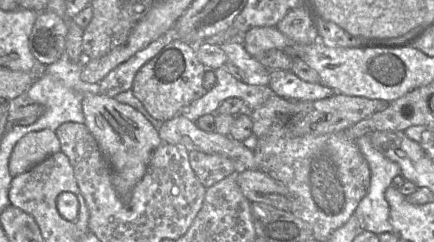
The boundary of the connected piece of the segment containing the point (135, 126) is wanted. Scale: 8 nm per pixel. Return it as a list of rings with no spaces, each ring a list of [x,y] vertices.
[[[85,93],[81,104],[84,124],[111,167],[114,190],[123,203],[128,203],[131,200],[132,190],[146,172],[153,151],[162,143],[158,131],[141,113],[114,98],[102,94]]]

